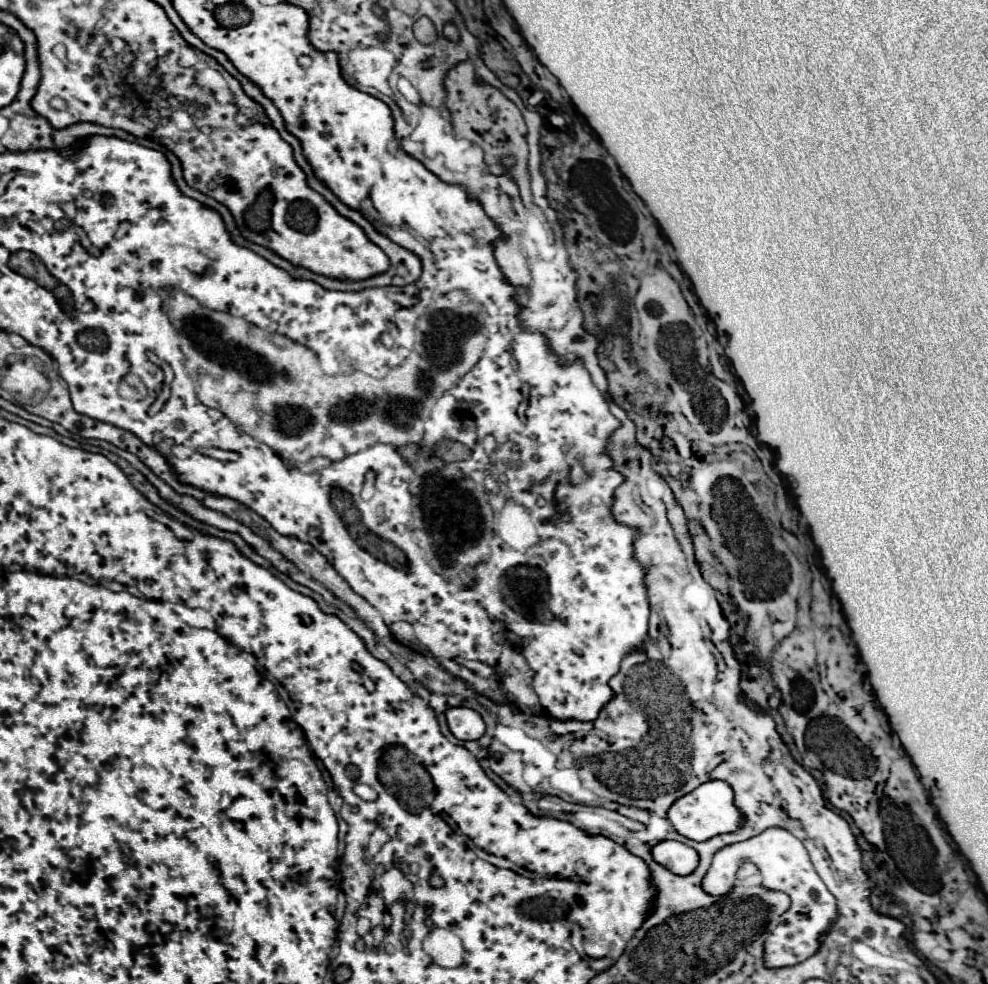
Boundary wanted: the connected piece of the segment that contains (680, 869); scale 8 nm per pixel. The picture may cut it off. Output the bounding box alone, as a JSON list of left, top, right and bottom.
[652,841,700,875]

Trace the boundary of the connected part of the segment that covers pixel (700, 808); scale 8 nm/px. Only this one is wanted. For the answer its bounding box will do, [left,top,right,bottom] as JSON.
[668,781,744,841]

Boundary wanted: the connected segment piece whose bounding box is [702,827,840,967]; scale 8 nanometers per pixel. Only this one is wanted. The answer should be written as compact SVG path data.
M772 827L744 843L728 845L714 855L714 861L702 881L704 891L713 896L727 895L735 885L737 868L744 861L752 861L760 869L762 885L766 889L790 889L792 893L790 911L778 919L778 925L774 929L766 931L766 967L786 967L806 961L820 949L820 937L830 933L834 923L840 919L840 907L836 905L836 899L832 897L832 893L828 893L826 885L814 871L806 847L800 839L796 839L790 831L782 827Z

